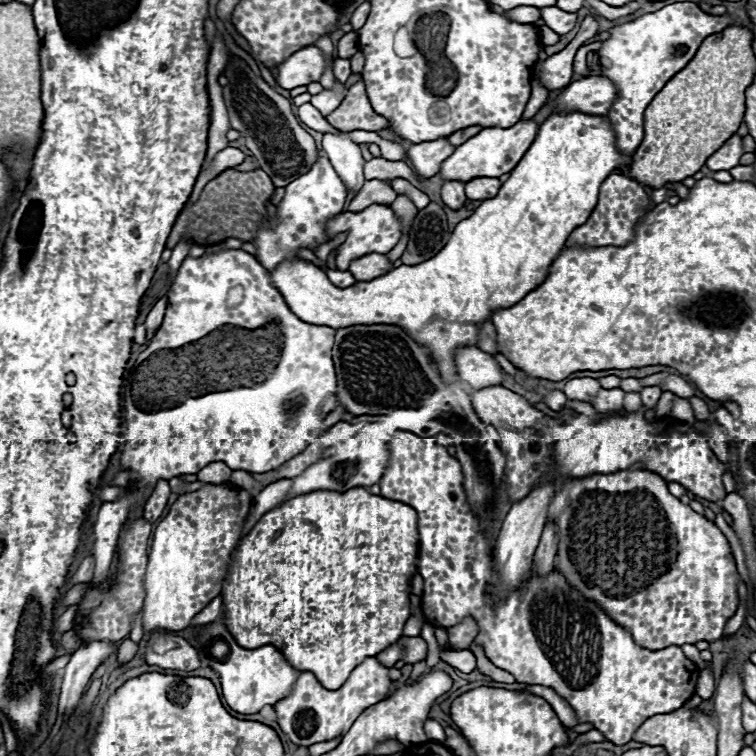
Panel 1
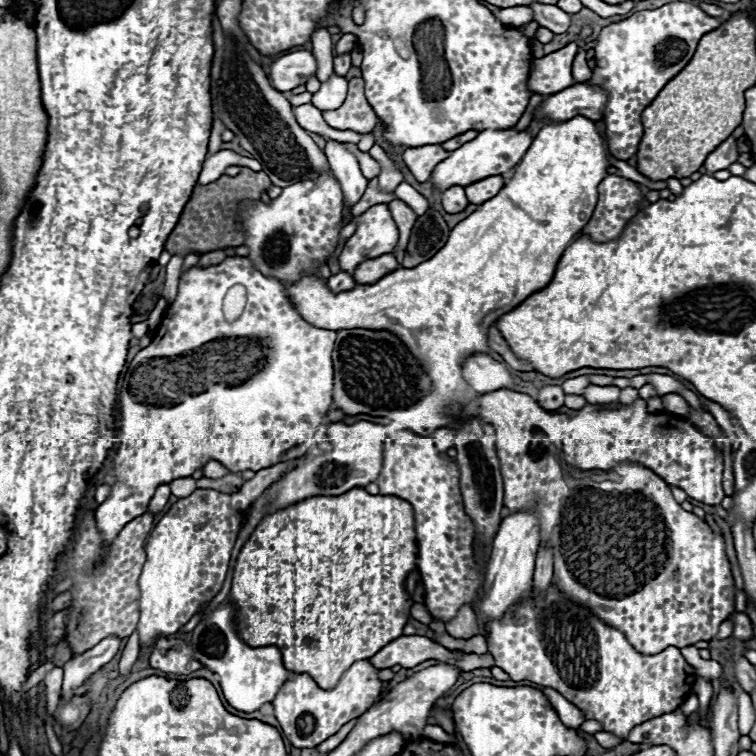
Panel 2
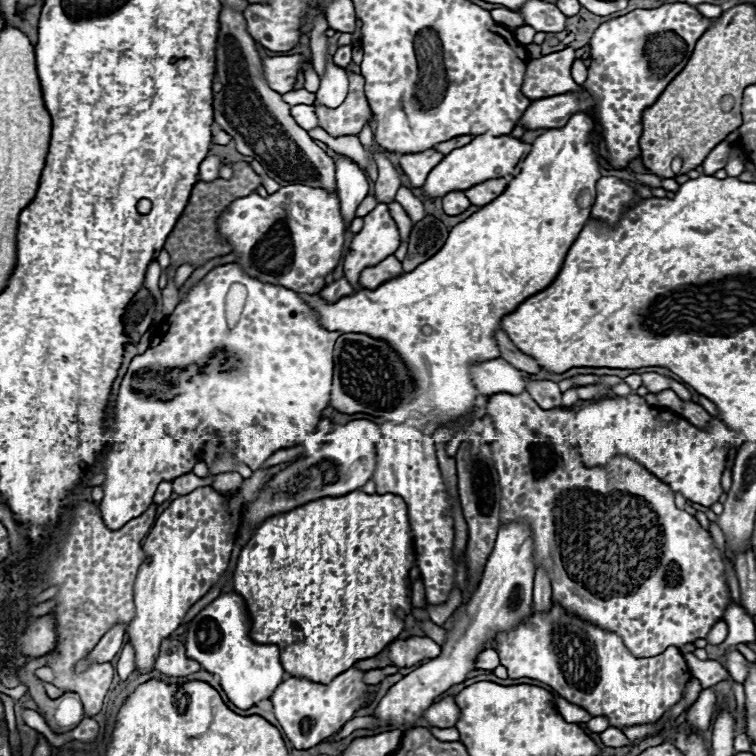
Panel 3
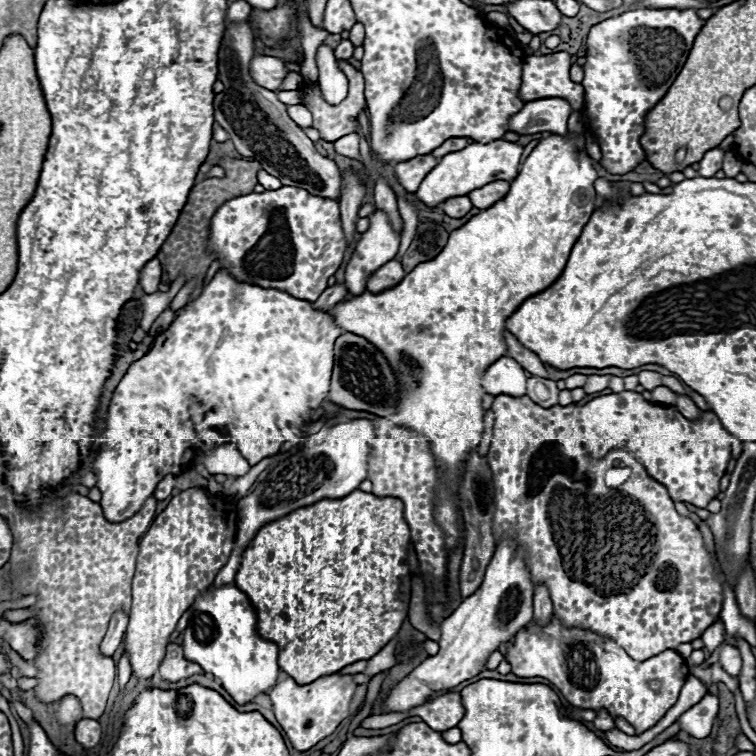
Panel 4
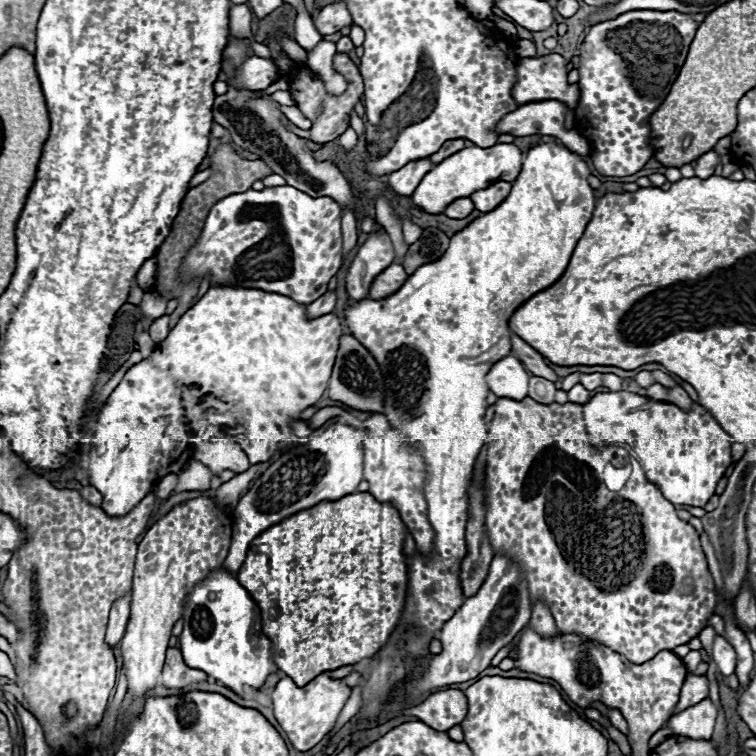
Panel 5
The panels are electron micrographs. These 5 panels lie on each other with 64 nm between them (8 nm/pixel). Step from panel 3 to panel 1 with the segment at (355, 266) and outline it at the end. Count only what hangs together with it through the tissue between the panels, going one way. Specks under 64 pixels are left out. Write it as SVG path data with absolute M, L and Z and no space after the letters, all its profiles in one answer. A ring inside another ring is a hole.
M372 204L362 212L338 214L334 220L328 222L328 236L334 238L340 232L348 232L348 238L338 248L338 256L336 256L338 270L348 270L350 262L354 262L356 258L362 258L364 254L388 254L398 244L398 240L402 236L400 220L394 216L390 206L382 206L382 204Z

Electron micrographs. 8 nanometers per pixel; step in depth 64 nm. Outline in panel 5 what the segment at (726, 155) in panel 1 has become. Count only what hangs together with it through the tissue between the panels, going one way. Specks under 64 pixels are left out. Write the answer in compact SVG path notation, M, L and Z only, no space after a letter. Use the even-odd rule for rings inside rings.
M710 150L710 152L702 154L702 156L696 160L696 166L694 166L696 176L698 176L698 178L708 178L708 176L712 176L718 162L720 162L720 156L718 156L716 152Z

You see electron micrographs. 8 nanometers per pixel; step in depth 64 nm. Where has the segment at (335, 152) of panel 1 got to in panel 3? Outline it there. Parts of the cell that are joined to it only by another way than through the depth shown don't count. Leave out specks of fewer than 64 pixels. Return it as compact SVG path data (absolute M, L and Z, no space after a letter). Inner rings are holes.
M336 154L336 182L338 182L338 198L340 198L340 210L342 218L346 222L346 228L350 228L352 220L356 218L356 208L368 194L368 182L366 174L346 156Z

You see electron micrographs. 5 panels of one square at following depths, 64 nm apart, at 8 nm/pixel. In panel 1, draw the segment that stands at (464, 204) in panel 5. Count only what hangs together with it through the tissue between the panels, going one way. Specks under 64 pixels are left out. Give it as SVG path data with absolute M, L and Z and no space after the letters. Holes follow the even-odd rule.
M444 182L442 186L442 200L450 210L458 210L464 206L464 184L462 182Z

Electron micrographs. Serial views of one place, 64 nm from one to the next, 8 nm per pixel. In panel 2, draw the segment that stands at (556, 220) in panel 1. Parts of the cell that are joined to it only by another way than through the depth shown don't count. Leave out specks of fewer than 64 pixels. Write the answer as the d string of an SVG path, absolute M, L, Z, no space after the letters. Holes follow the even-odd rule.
M574 116L560 124L546 124L532 140L520 166L516 166L516 174L494 198L480 204L476 212L458 222L452 228L448 242L428 262L410 270L398 268L376 284L358 284L354 290L342 294L332 294L326 282L318 276L304 276L296 284L286 284L286 290L302 318L314 326L336 332L354 328L392 332L418 360L442 402L466 404L474 392L462 376L464 360L472 354L488 354L504 361L488 346L488 328L494 326L502 314L514 310L520 302L542 290L552 280L564 250L588 224L598 198L596 186L606 176L610 164L612 156L608 152L606 138L600 136L594 120Z

